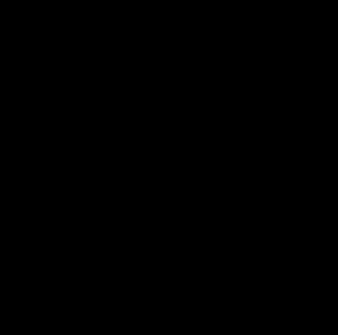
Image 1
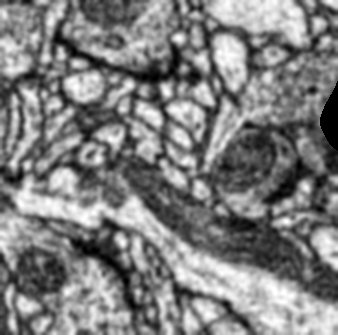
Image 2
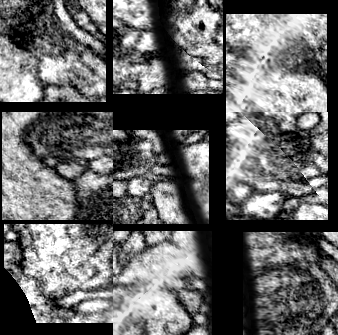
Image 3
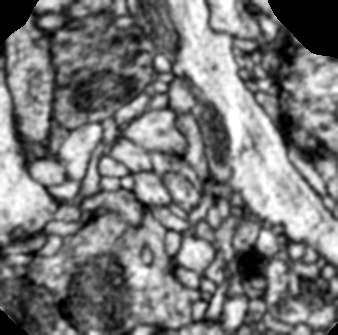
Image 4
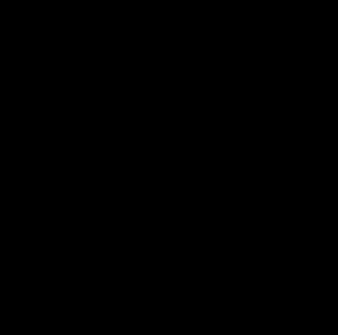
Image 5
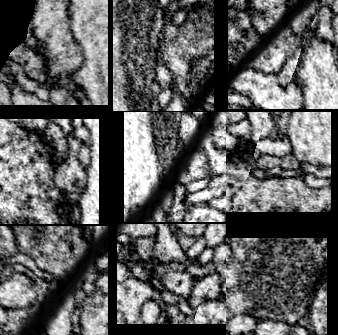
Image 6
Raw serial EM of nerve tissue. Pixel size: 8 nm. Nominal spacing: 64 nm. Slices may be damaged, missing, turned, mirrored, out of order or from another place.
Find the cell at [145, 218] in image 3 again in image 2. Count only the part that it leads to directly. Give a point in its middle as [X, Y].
[194, 119]

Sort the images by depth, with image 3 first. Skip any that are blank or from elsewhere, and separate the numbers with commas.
3, 2, 6, 4

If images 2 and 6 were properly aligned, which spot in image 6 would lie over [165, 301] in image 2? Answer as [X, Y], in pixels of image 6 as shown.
[54, 78]

